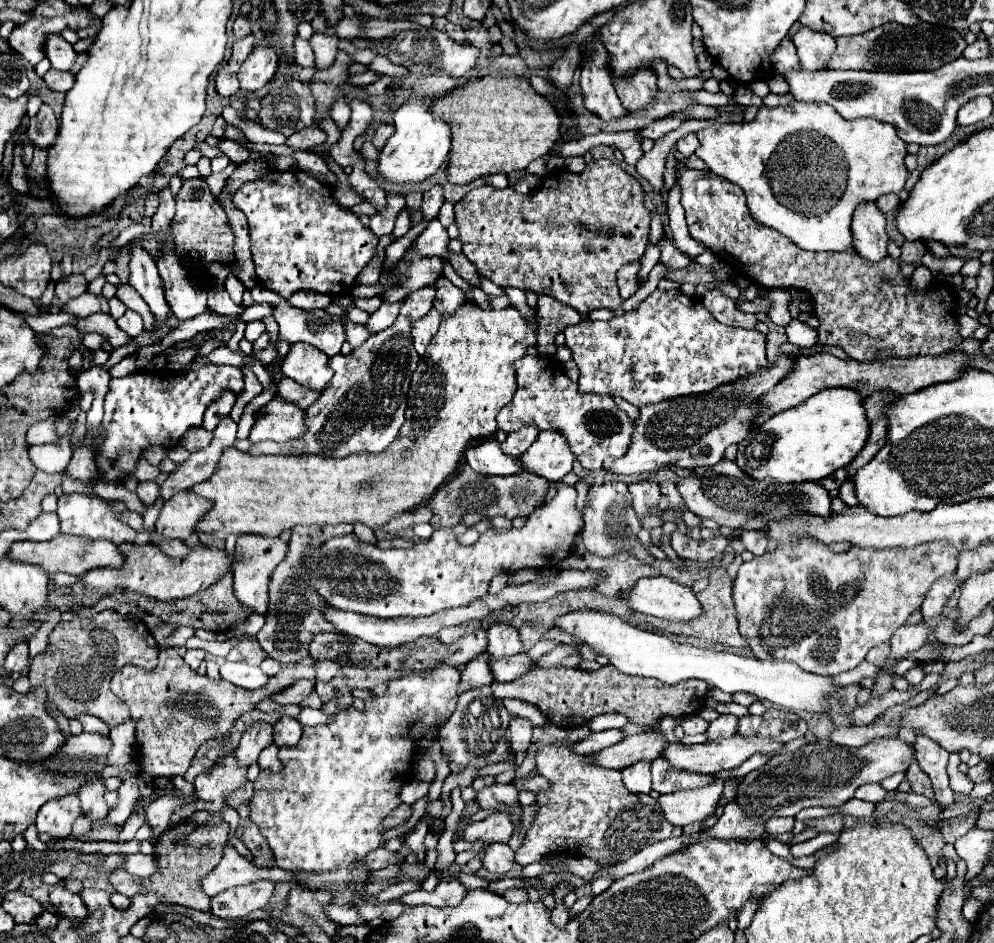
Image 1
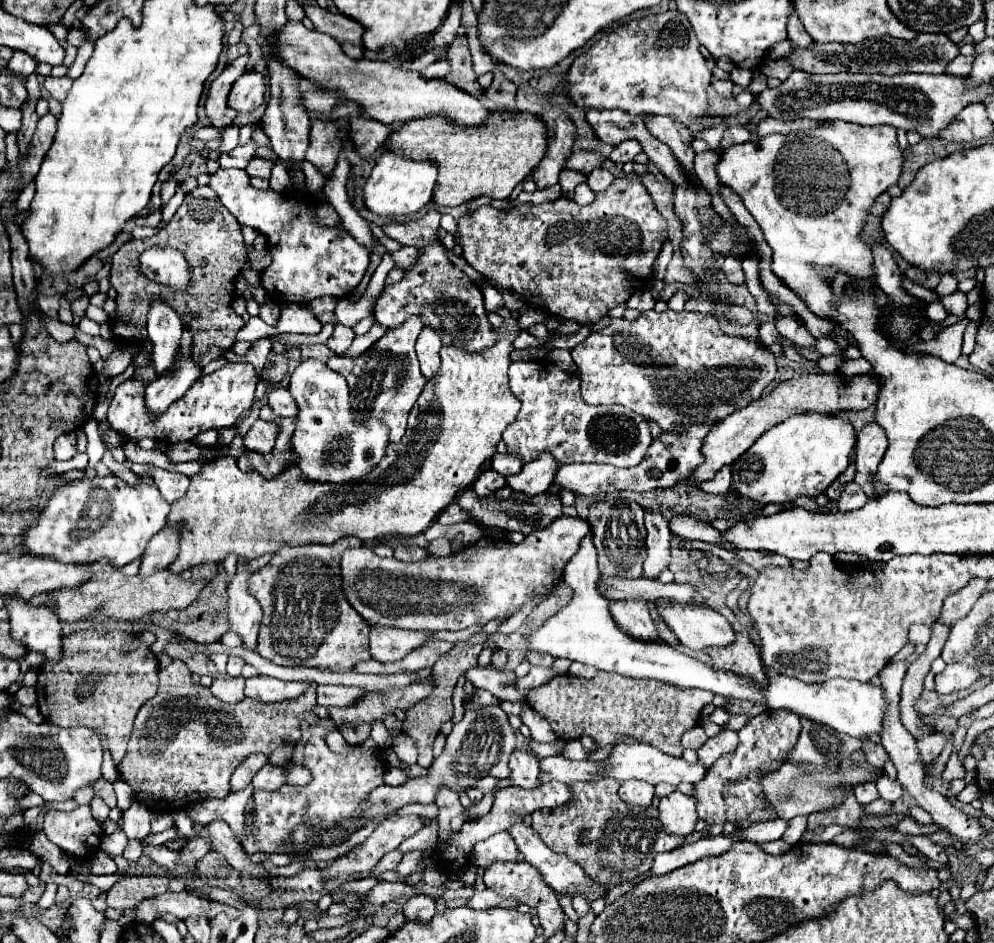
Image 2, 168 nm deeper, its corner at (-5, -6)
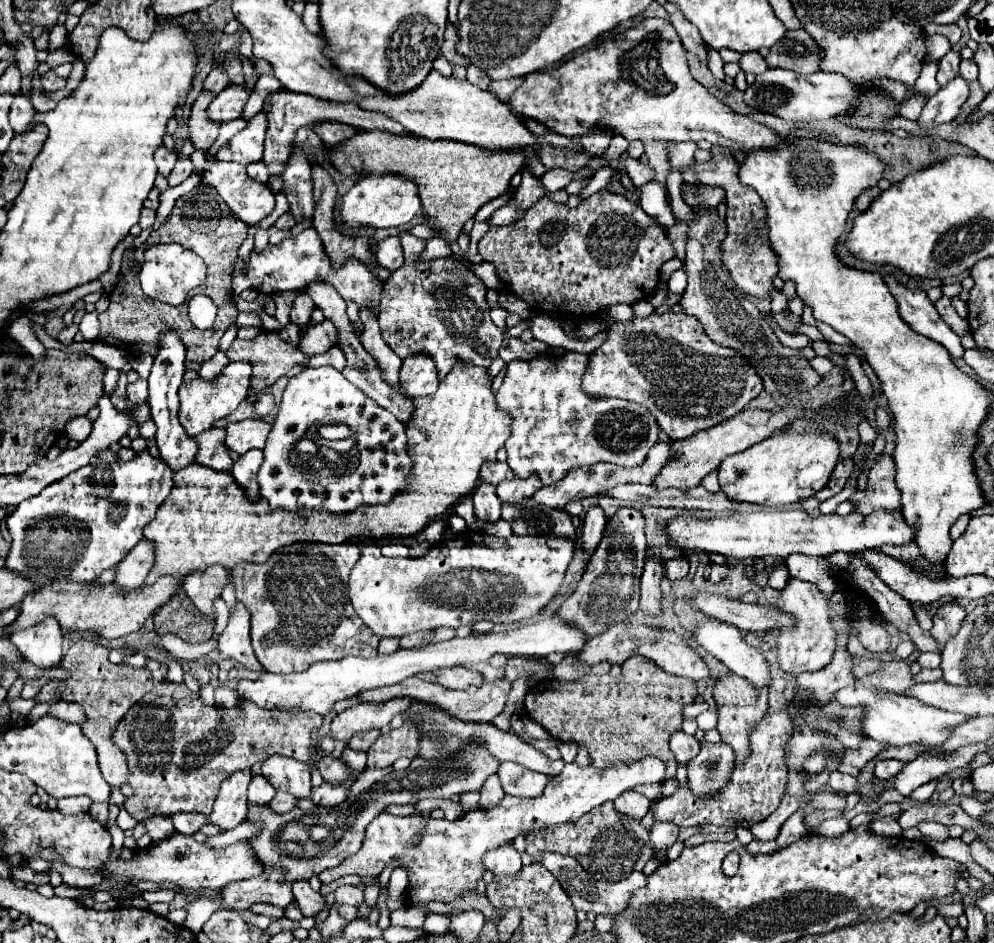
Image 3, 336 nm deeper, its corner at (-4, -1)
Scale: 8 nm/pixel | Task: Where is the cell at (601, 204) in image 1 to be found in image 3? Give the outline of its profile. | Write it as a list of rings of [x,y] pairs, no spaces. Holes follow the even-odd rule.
[[[599,191],[581,201],[575,209],[543,197],[523,215],[523,219],[507,227],[493,225],[479,241],[479,253],[485,261],[495,265],[499,279],[507,283],[519,299],[527,301],[533,309],[558,314],[561,320],[568,315],[576,319],[592,317],[615,303],[633,305],[639,299],[649,299],[659,285],[661,265],[675,257],[675,249],[665,231],[657,227],[639,205],[611,191]],[[560,309],[571,312],[563,315]]]

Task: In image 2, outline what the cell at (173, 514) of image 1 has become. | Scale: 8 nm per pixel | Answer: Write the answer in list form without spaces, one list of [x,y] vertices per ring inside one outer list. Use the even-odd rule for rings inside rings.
[[[178,524],[166,526],[158,534],[154,534],[152,540],[146,546],[144,556],[142,556],[140,574],[150,576],[160,568],[168,568],[178,558],[178,548],[180,548],[180,528],[178,528]]]

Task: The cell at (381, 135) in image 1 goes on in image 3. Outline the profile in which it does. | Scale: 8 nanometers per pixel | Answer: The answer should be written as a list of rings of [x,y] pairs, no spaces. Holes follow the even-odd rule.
[[[317,123],[315,125],[315,133],[321,137],[321,141],[325,145],[335,145],[335,143],[341,143],[343,139],[349,139],[357,133],[357,129],[351,129],[343,123]]]

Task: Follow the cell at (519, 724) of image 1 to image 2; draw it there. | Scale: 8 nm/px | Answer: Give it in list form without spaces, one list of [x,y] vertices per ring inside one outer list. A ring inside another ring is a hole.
[[[514,750],[510,754],[510,778],[514,780],[514,786],[520,788],[536,788],[538,782],[538,758],[530,750]]]

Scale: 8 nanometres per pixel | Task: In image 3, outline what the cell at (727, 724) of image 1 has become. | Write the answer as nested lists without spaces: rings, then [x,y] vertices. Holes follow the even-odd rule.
[[[703,743],[701,751],[695,759],[689,761],[687,765],[687,781],[691,785],[691,791],[697,799],[705,797],[715,797],[731,779],[731,771],[735,767],[733,759],[733,749],[727,743]]]

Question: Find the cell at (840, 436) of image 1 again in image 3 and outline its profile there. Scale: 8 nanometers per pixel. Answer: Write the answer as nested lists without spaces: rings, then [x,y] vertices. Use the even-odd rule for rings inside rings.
[[[775,433],[761,443],[727,457],[719,467],[719,485],[733,501],[787,507],[821,491],[839,463],[837,441],[827,433]]]

